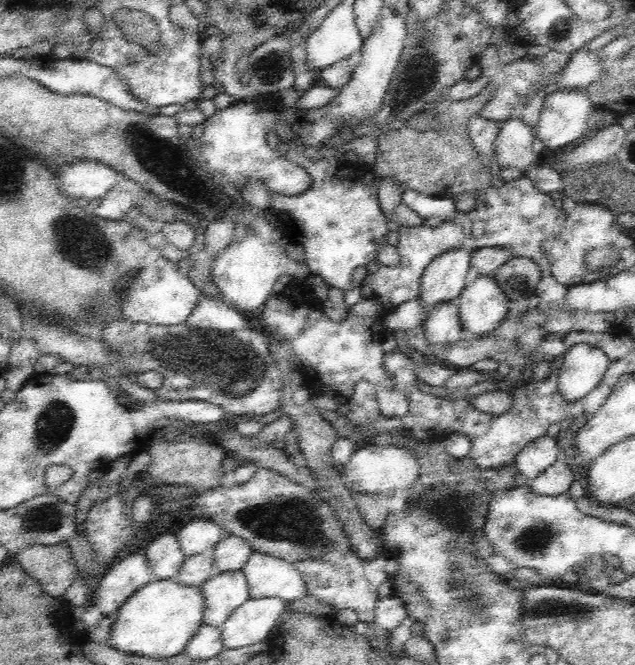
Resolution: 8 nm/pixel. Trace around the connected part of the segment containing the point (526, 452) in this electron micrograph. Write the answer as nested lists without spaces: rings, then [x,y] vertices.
[[[546,433],[529,442],[518,452],[514,464],[518,467],[518,471],[526,477],[526,480],[530,480],[554,464],[557,456],[558,439]]]

